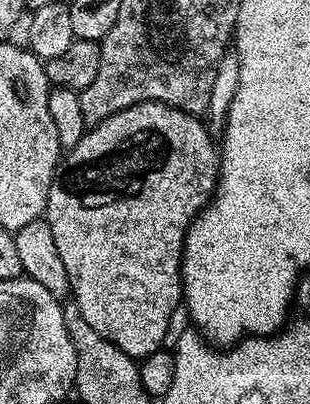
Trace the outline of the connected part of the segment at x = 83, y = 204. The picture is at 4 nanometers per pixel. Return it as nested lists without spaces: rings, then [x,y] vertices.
[[[141,102],[105,118],[105,122],[88,127],[87,133],[77,142],[77,146],[66,149],[55,170],[55,177],[49,186],[49,198],[45,218],[49,222],[49,230],[53,230],[53,238],[57,241],[57,254],[61,254],[61,263],[65,266],[65,274],[69,274],[70,295],[80,307],[82,317],[89,322],[93,330],[101,334],[101,338],[117,346],[136,362],[142,362],[153,353],[160,351],[167,340],[167,331],[171,328],[171,319],[175,311],[180,311],[183,299],[183,243],[187,228],[194,222],[202,208],[207,207],[208,200],[215,192],[215,184],[219,180],[219,152],[217,144],[198,115],[182,112],[161,102]]]

